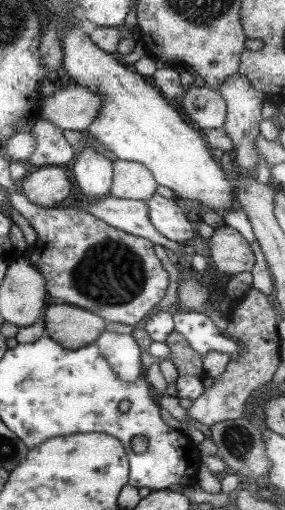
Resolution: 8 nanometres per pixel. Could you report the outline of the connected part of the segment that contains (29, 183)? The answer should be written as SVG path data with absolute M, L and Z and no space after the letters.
M42 166L24 176L18 188L24 197L38 207L57 207L70 193L71 184L58 166Z

